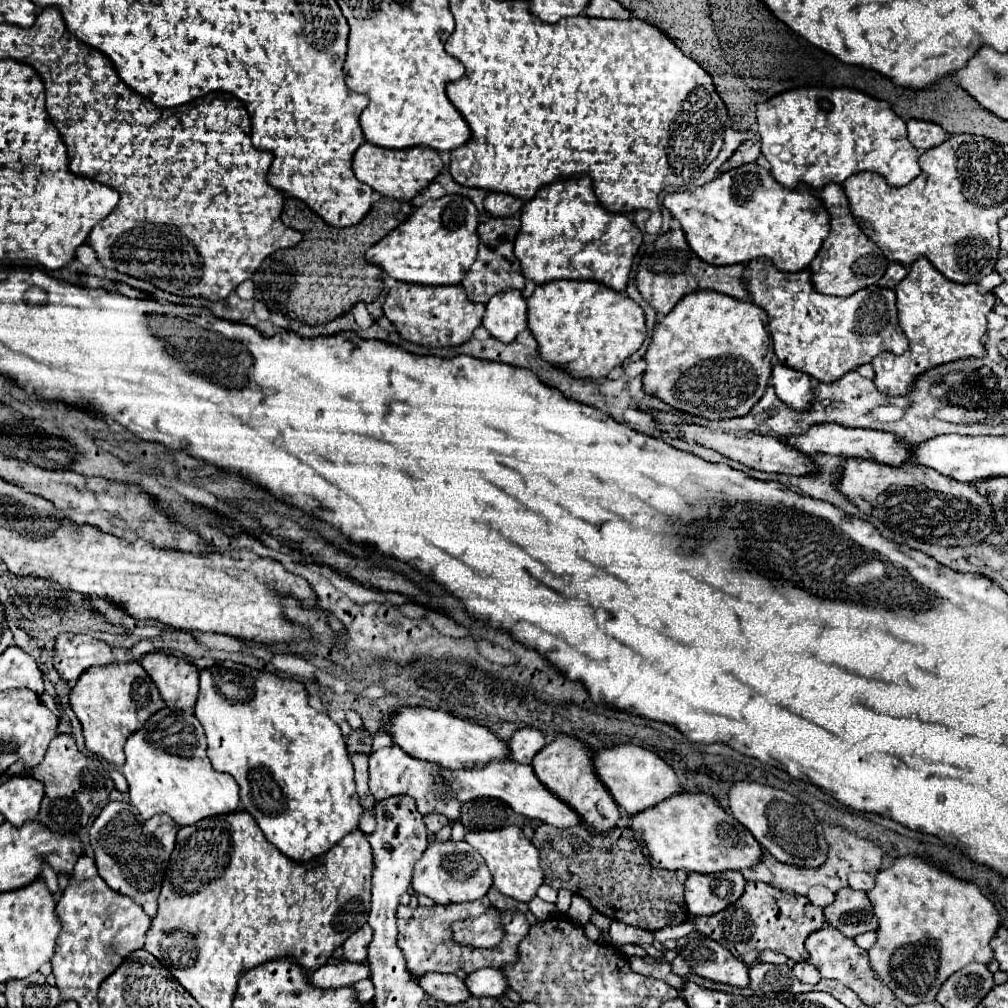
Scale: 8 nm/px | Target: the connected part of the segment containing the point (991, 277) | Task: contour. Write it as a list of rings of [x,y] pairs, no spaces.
[[[996,272],[984,276],[984,278],[978,282],[978,286],[980,286],[980,290],[982,290],[984,294],[994,294],[994,288],[996,288],[998,284],[1002,284],[1002,278],[1000,278]]]

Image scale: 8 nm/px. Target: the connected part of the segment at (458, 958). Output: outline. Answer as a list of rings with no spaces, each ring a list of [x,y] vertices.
[[[486,896],[482,900],[476,900],[470,904],[446,904],[446,906],[434,904],[430,908],[398,906],[398,914],[396,914],[398,916],[398,946],[404,952],[406,968],[410,970],[410,974],[420,978],[422,974],[428,974],[428,972],[442,972],[442,974],[448,972],[450,974],[450,972],[456,972],[458,968],[462,968],[462,970],[466,968],[466,974],[470,974],[478,968],[486,968],[486,966],[502,968],[506,964],[518,962],[518,942],[530,930],[530,924],[526,922],[526,916],[520,910],[500,910],[504,940],[498,946],[494,946],[490,950],[468,950],[468,948],[454,944],[452,934],[450,934],[450,924],[456,920],[462,920],[462,918],[480,916],[480,914],[488,912],[490,906],[492,904]]]

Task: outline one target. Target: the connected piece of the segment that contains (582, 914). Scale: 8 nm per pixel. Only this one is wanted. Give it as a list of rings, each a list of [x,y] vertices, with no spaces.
[[[575,895],[569,910],[565,913],[568,920],[578,926],[584,926],[590,921],[591,915],[595,912],[591,904],[585,898]]]

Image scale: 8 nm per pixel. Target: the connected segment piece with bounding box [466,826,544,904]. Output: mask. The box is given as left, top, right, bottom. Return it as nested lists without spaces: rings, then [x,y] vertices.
[[[508,826],[502,830],[480,830],[480,832],[468,832],[466,842],[480,852],[486,866],[490,868],[494,876],[494,888],[500,890],[504,896],[514,898],[518,902],[530,902],[536,896],[538,886],[544,880],[542,868],[540,868],[540,856],[536,846],[522,834],[518,826]]]

